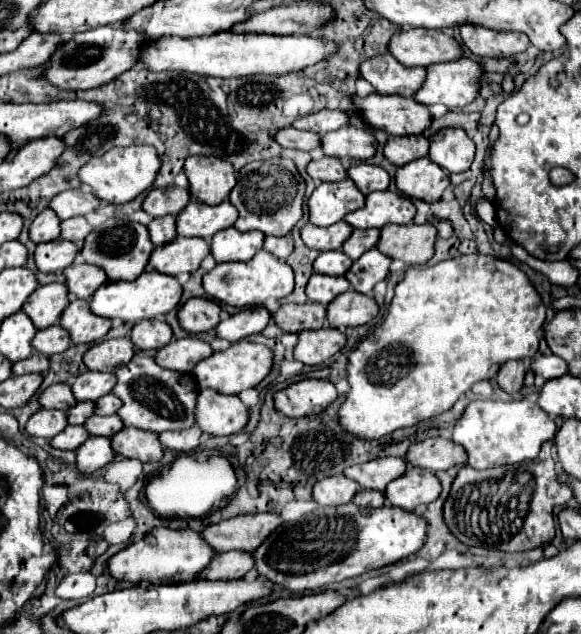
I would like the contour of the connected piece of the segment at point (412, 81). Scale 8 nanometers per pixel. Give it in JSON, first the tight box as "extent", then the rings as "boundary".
{"extent":[360,54,426,98],"boundary":[[[392,54],[374,56],[362,62],[360,74],[376,88],[376,92],[398,94],[404,98],[412,98],[426,78],[424,68],[406,68],[404,64],[396,62]]]}

